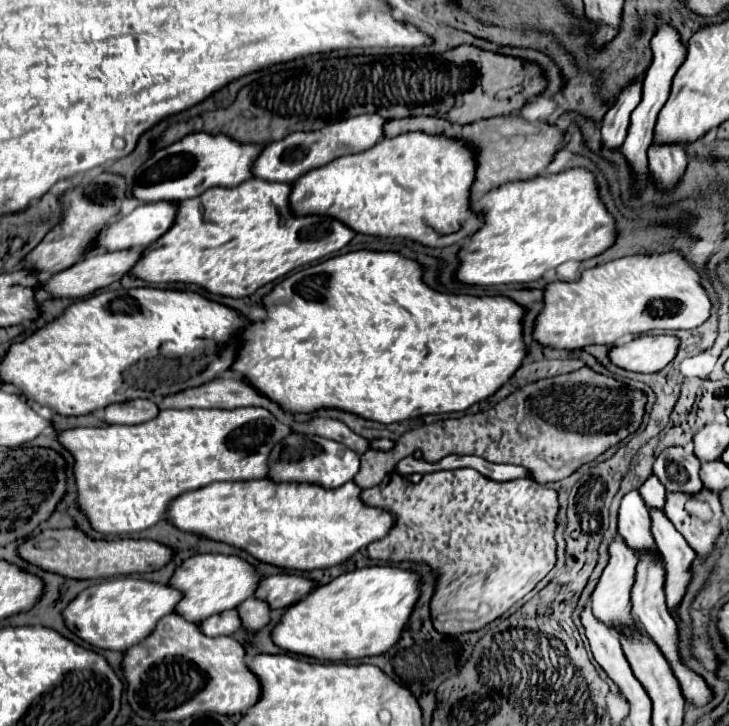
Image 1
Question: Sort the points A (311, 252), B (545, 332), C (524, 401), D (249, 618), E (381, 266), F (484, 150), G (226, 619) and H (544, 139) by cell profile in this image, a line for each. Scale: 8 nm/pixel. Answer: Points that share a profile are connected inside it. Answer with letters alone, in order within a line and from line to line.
A
B
C
D
E
F H
G

